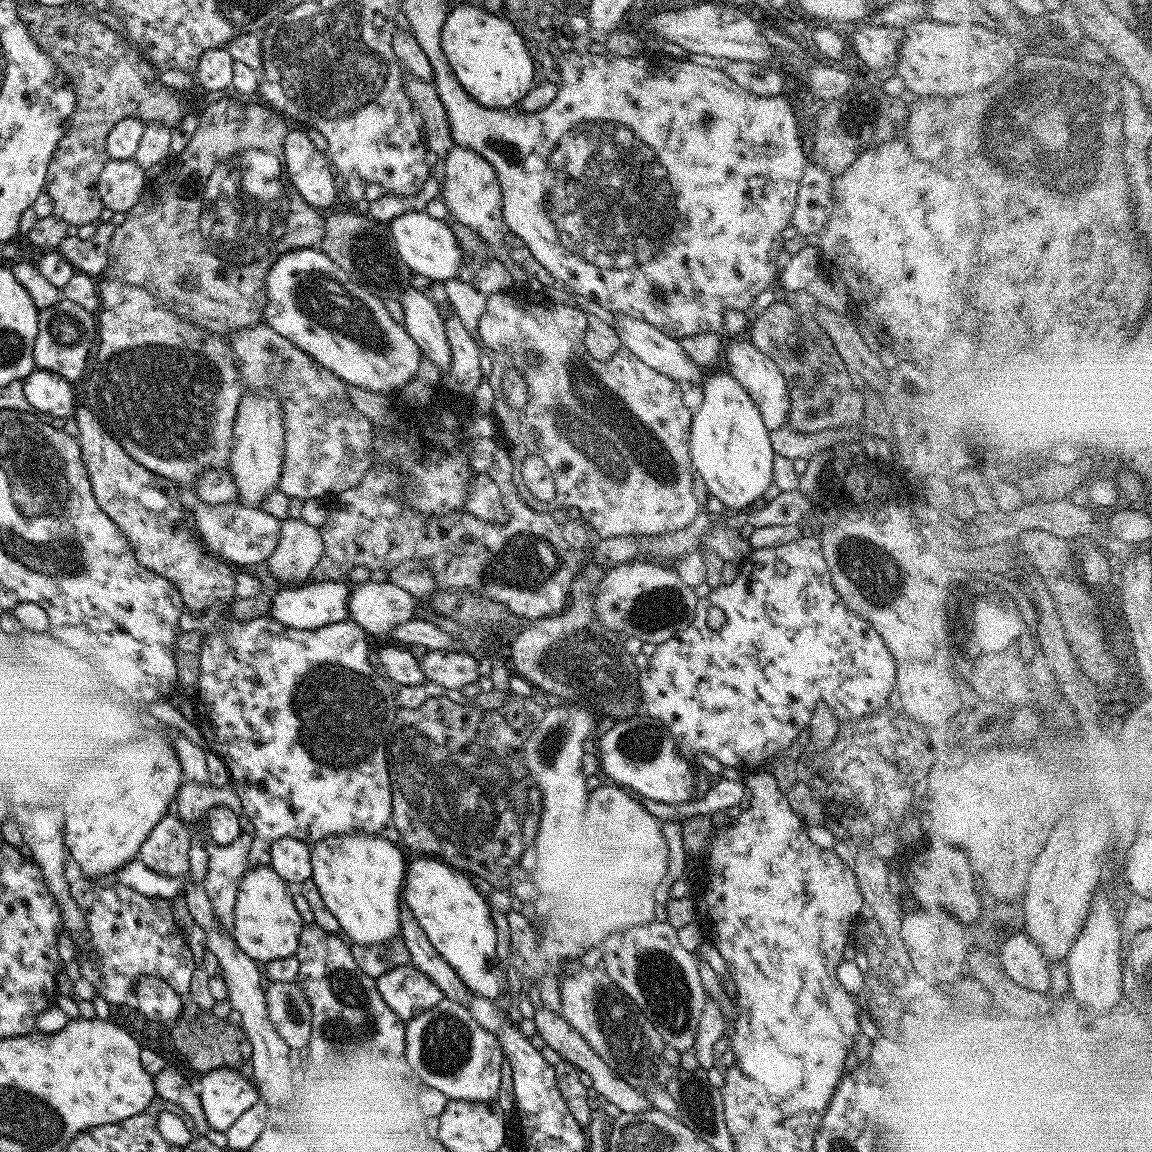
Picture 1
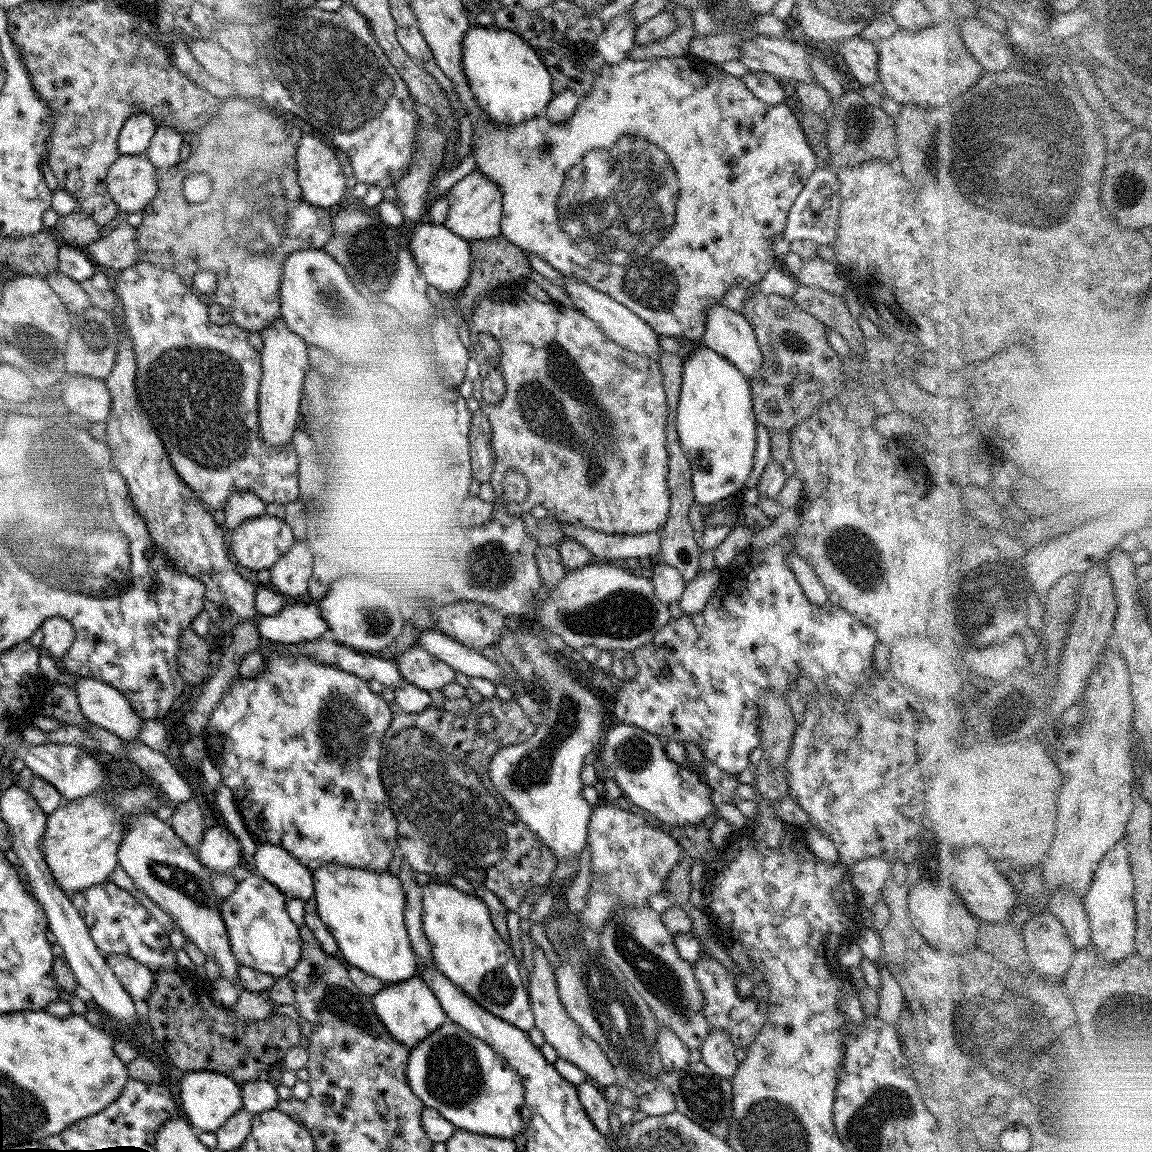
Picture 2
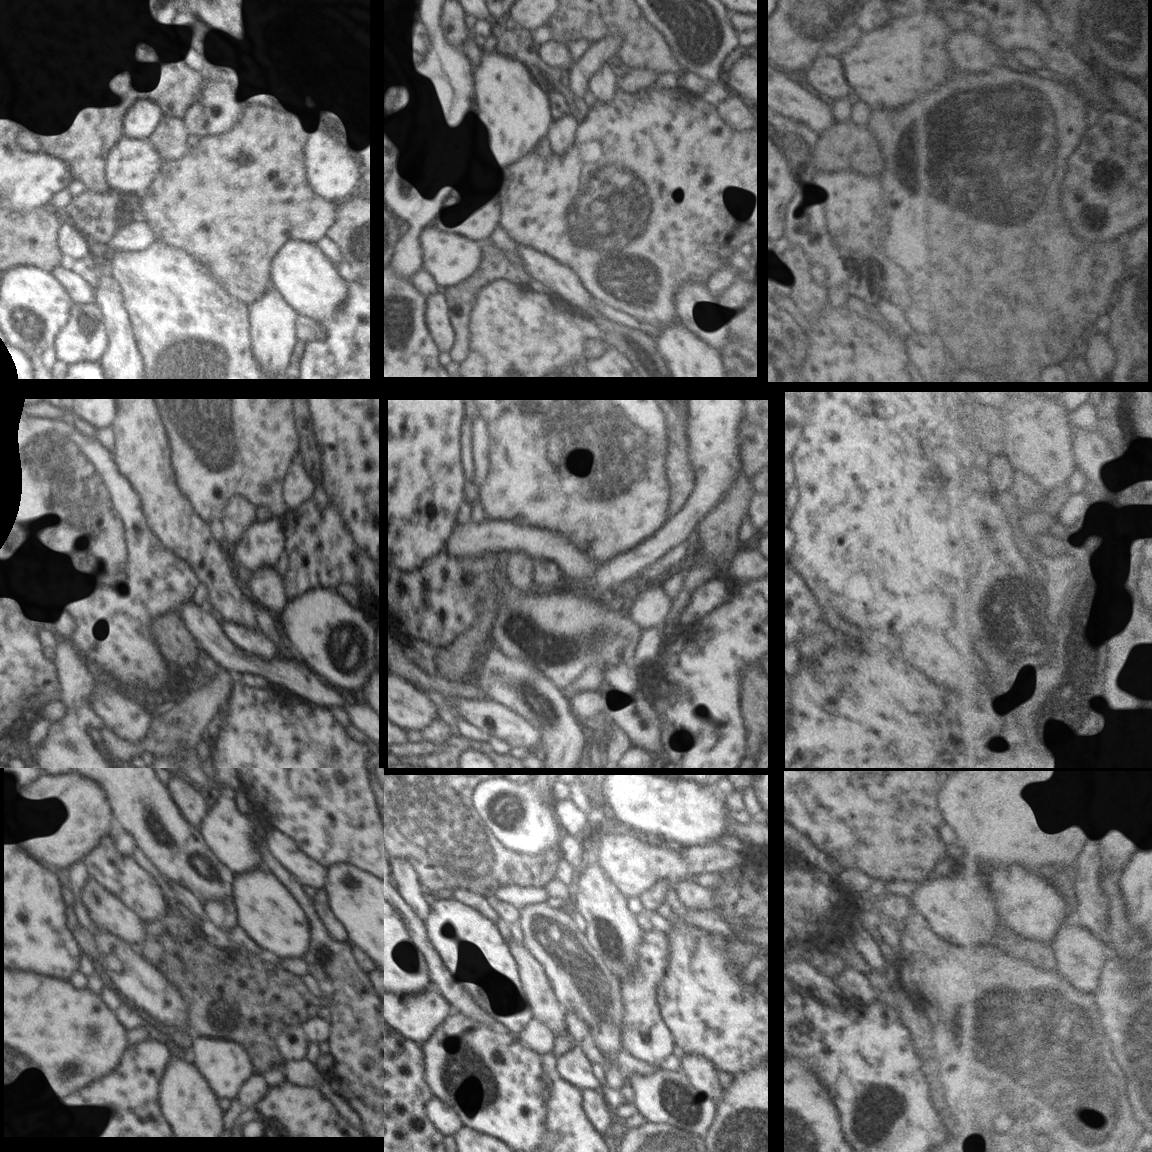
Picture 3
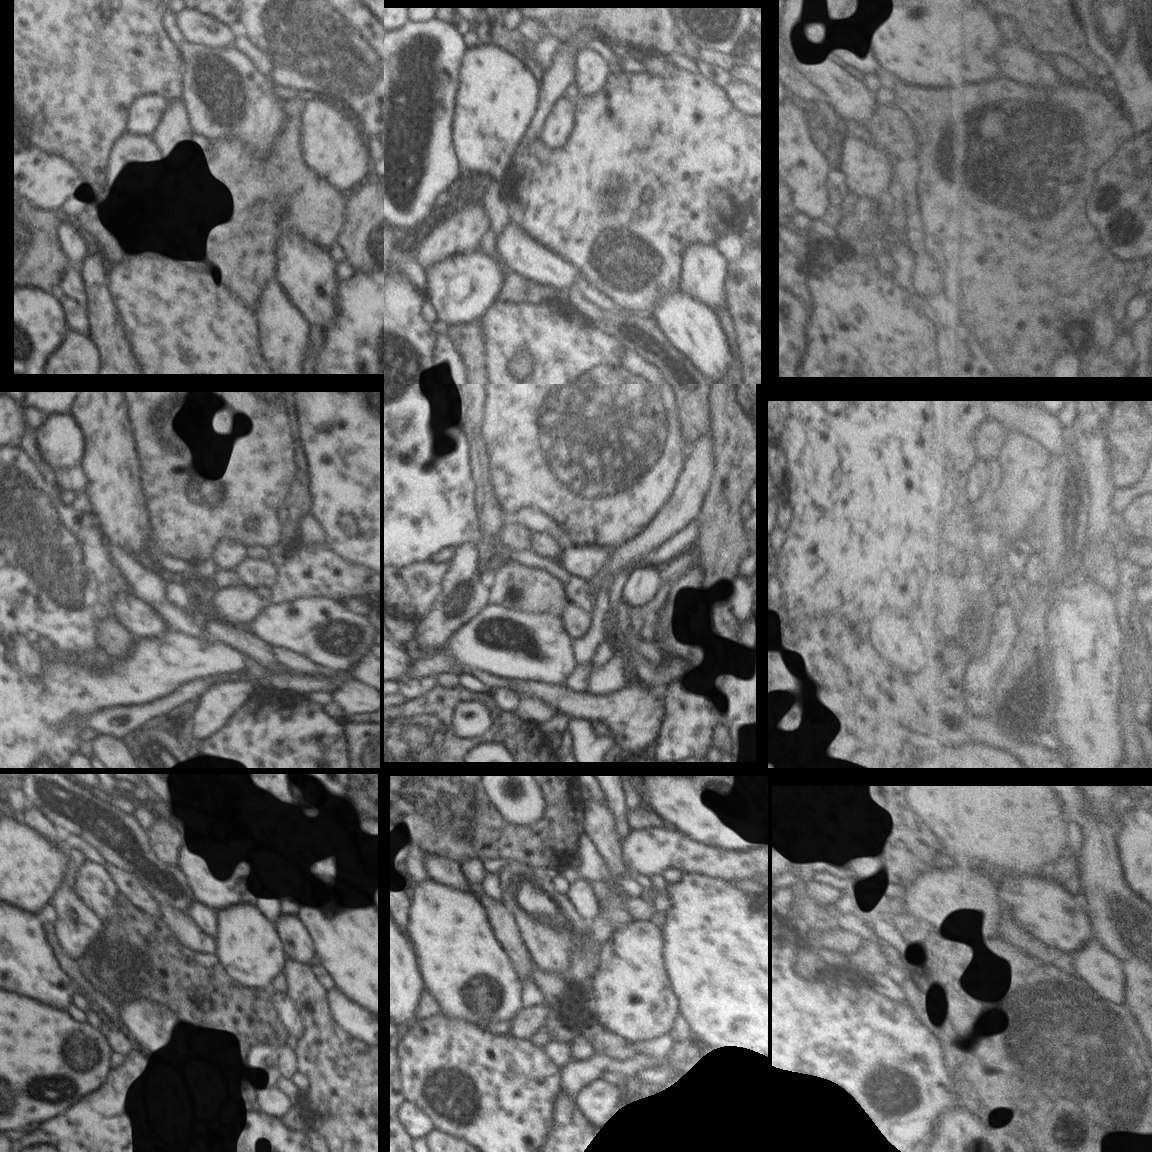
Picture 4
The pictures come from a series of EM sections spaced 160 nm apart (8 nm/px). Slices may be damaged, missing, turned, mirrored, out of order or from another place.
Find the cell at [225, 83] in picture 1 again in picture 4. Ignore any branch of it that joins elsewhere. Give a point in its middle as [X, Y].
[196, 27]

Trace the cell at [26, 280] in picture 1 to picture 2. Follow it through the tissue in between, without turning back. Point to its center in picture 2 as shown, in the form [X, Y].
[76, 299]

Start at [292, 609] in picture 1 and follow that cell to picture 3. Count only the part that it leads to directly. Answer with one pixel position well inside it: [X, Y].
[255, 644]

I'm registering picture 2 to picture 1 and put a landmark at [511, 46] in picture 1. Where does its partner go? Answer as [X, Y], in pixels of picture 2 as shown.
[533, 57]

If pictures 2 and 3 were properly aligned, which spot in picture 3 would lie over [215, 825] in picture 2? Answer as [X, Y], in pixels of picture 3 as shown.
[218, 801]

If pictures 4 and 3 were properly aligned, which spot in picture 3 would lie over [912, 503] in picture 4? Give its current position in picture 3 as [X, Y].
[930, 501]

